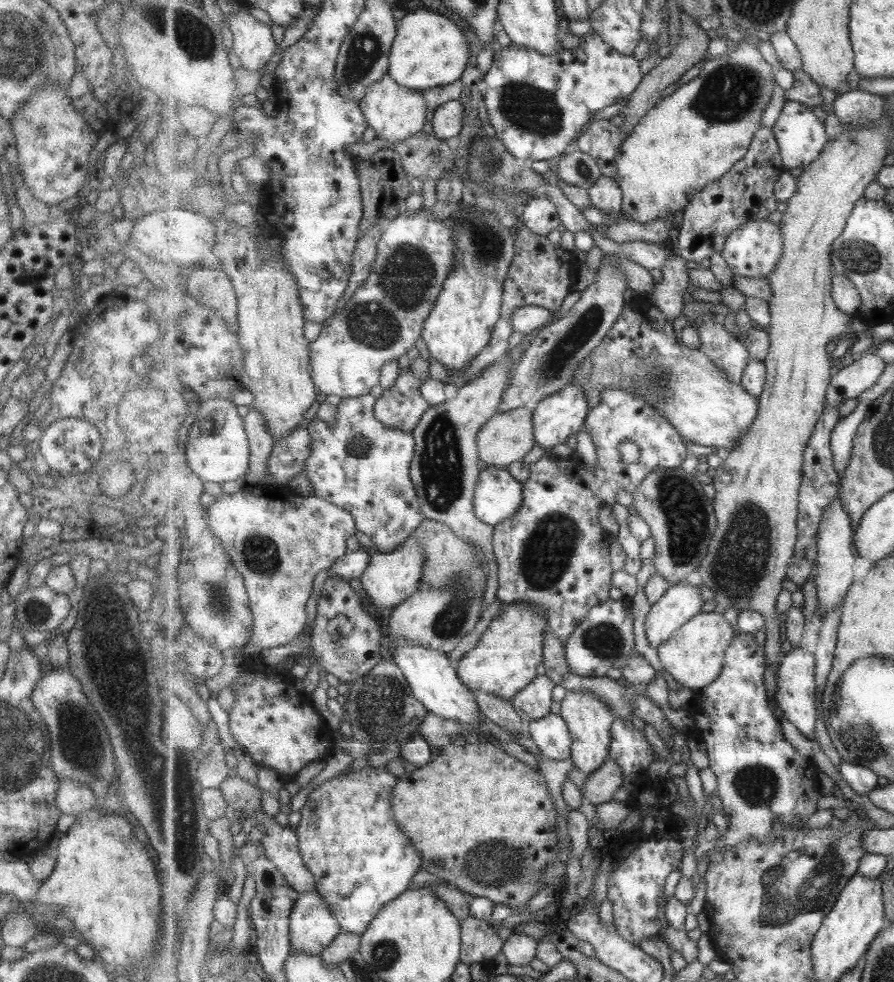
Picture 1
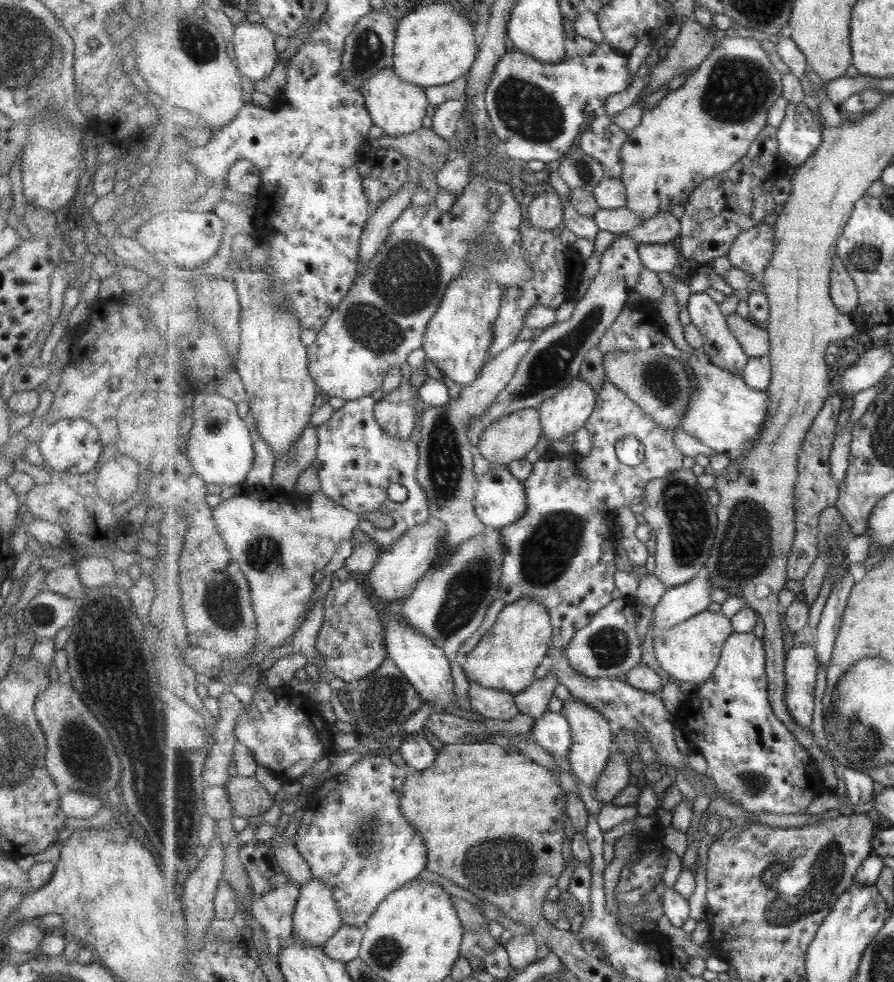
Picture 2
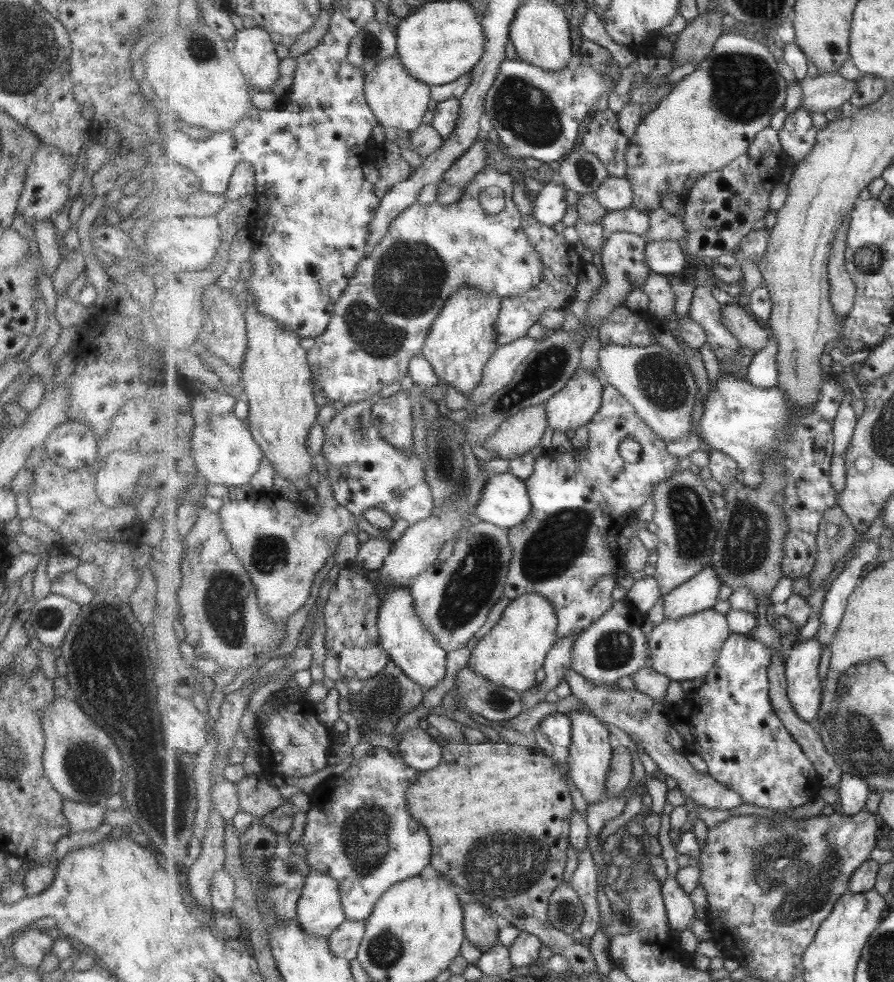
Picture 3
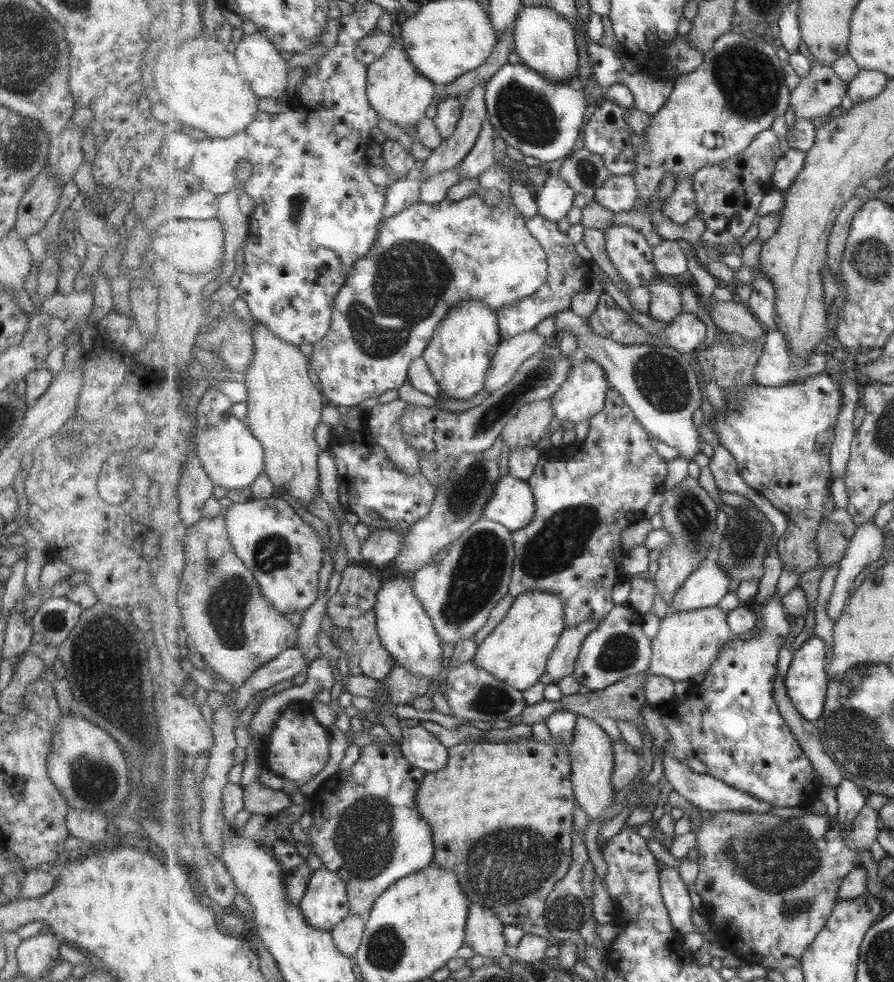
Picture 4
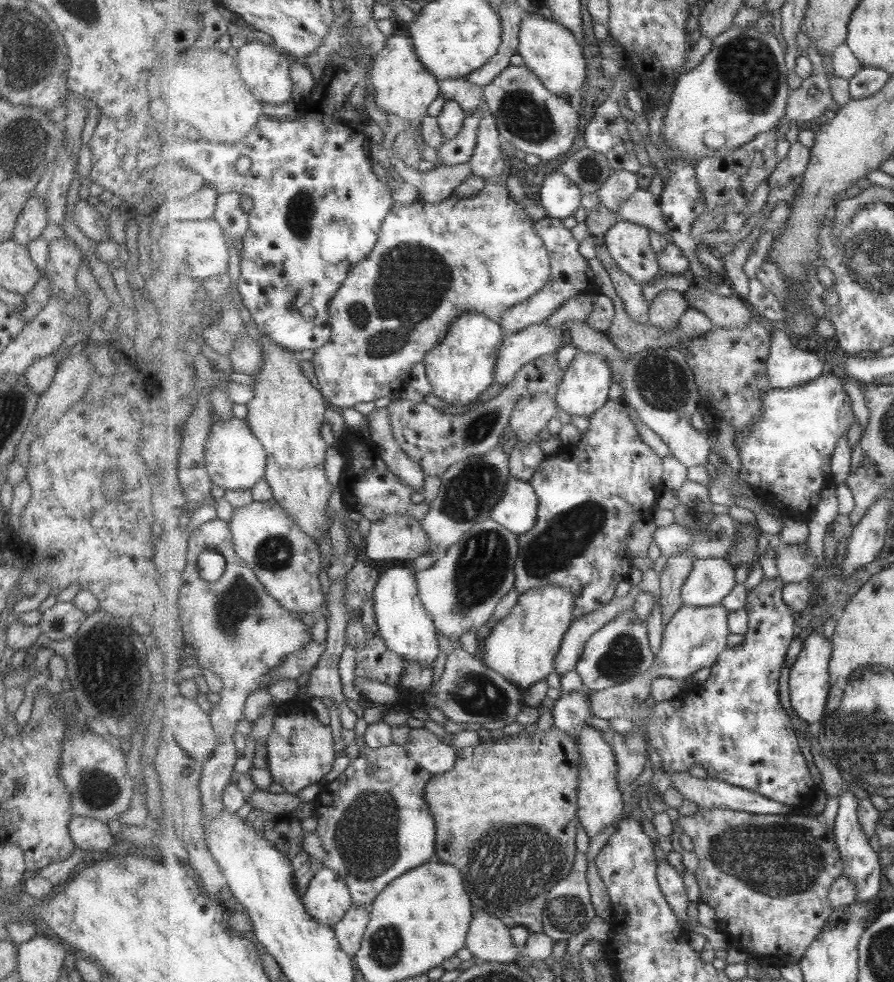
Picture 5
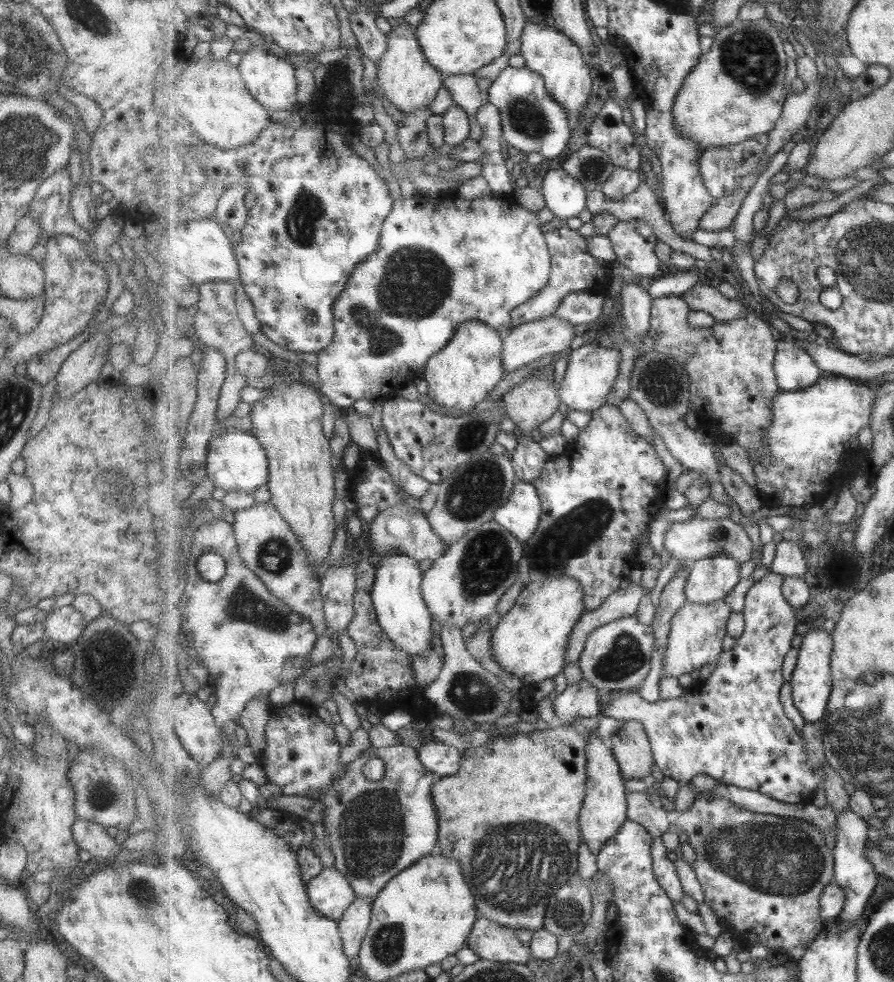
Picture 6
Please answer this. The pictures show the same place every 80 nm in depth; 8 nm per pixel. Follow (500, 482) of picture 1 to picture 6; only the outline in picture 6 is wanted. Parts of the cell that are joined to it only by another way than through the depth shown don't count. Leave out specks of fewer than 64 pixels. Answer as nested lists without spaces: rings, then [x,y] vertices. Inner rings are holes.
[[[517,480],[513,496],[503,508],[497,510],[495,520],[521,542],[527,542],[541,524],[543,504],[534,483]]]

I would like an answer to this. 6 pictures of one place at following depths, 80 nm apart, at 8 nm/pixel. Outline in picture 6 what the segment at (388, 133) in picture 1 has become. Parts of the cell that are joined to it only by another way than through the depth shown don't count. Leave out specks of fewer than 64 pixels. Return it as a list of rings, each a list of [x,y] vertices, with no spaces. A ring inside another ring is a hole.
[[[408,21],[401,23],[388,34],[388,50],[377,67],[377,84],[383,95],[403,114],[416,112],[424,106],[432,106],[439,91],[444,86],[443,74],[435,69],[417,39],[416,28],[411,28]]]

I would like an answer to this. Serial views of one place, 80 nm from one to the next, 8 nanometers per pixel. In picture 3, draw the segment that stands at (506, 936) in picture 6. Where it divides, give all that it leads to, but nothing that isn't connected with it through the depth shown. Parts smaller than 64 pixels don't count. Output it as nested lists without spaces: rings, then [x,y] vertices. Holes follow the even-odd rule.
[[[465,902],[462,906],[466,938],[486,953],[496,945],[501,922],[481,902]]]

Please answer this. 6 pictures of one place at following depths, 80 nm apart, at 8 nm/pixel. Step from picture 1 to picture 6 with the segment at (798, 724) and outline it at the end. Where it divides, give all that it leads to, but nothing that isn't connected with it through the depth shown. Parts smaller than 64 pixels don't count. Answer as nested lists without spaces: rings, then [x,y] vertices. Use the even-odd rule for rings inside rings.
[[[816,628],[804,636],[799,645],[797,663],[792,672],[790,684],[794,706],[800,711],[805,723],[813,724],[820,721],[827,712],[828,702],[833,690],[832,652],[834,651],[833,636],[825,630]]]

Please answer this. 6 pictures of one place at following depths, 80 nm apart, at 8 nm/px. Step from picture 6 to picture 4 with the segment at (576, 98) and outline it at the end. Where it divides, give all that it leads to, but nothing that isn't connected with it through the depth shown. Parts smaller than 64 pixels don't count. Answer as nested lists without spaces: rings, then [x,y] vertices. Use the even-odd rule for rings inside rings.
[[[524,6],[518,14],[515,28],[515,52],[521,62],[545,75],[553,84],[569,82],[579,66],[575,28],[565,16],[546,6]]]

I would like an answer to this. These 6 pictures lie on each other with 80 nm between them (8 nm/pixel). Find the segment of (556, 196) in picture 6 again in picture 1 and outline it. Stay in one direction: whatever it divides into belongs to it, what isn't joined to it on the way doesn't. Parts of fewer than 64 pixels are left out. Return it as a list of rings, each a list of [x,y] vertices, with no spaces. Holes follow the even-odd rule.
[[[546,196],[528,199],[521,209],[523,226],[529,227],[541,236],[547,236],[563,224],[557,207]]]

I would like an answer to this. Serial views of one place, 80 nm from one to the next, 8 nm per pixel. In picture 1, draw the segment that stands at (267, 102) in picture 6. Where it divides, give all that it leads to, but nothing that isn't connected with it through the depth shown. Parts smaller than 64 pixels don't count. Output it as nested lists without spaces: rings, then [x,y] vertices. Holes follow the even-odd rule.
[[[249,5],[241,6],[229,18],[234,35],[234,52],[241,60],[241,68],[257,72],[263,68],[278,50],[273,32],[261,20],[255,20]]]

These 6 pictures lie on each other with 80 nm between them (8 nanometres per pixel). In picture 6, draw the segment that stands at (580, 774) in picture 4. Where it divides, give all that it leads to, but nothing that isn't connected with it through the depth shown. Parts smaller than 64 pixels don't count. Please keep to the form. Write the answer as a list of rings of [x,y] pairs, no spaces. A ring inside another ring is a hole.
[[[593,732],[588,736],[586,746],[587,761],[587,796],[580,812],[580,829],[582,838],[591,852],[595,855],[605,846],[605,843],[616,836],[619,829],[627,820],[627,790],[625,790],[625,780],[623,773],[619,770],[617,758],[603,744],[603,740]]]

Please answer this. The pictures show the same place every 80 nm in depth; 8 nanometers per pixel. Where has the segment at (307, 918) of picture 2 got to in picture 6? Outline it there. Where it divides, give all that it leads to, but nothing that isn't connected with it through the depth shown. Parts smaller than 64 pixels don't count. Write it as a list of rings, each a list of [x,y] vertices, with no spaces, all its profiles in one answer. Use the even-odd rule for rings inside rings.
[[[335,866],[325,867],[308,882],[312,907],[327,918],[339,922],[357,899],[352,883]]]

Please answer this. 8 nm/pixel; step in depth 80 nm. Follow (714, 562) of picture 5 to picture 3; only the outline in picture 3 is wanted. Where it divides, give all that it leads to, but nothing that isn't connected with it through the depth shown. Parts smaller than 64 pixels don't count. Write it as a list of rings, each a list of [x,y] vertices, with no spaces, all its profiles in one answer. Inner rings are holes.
[[[709,564],[701,573],[663,596],[665,619],[681,620],[686,616],[711,610],[719,601],[721,576]]]

